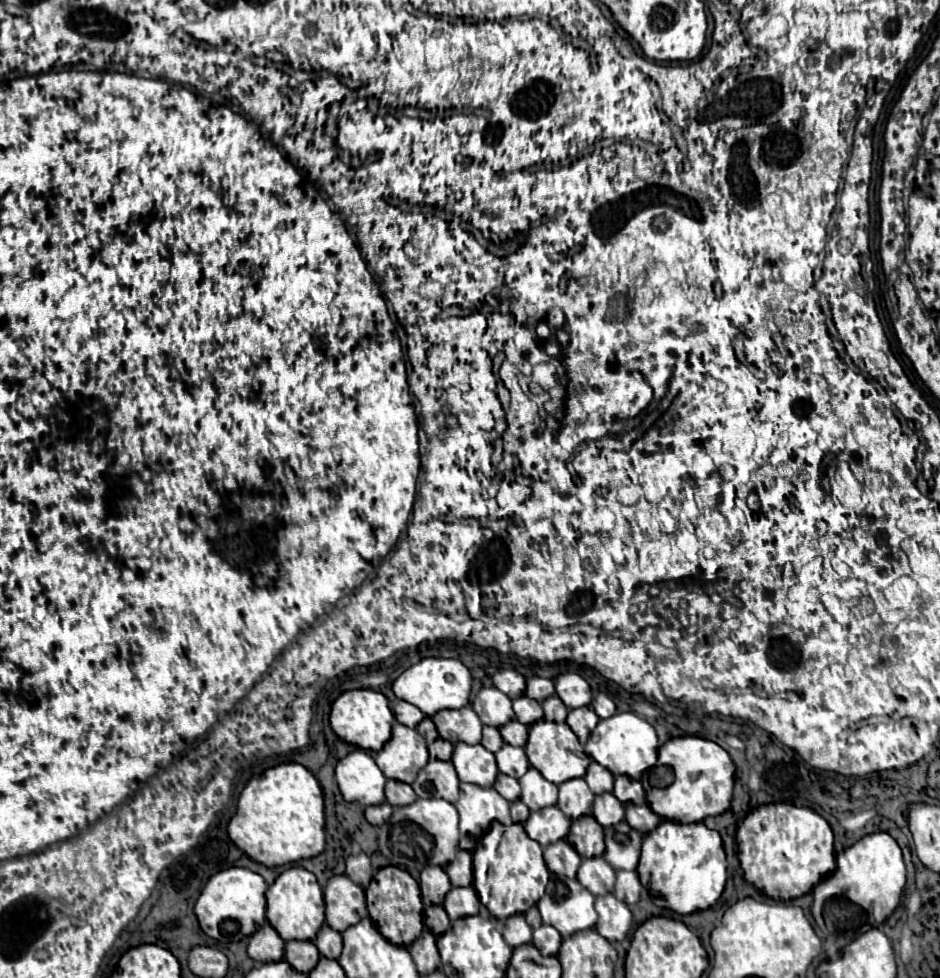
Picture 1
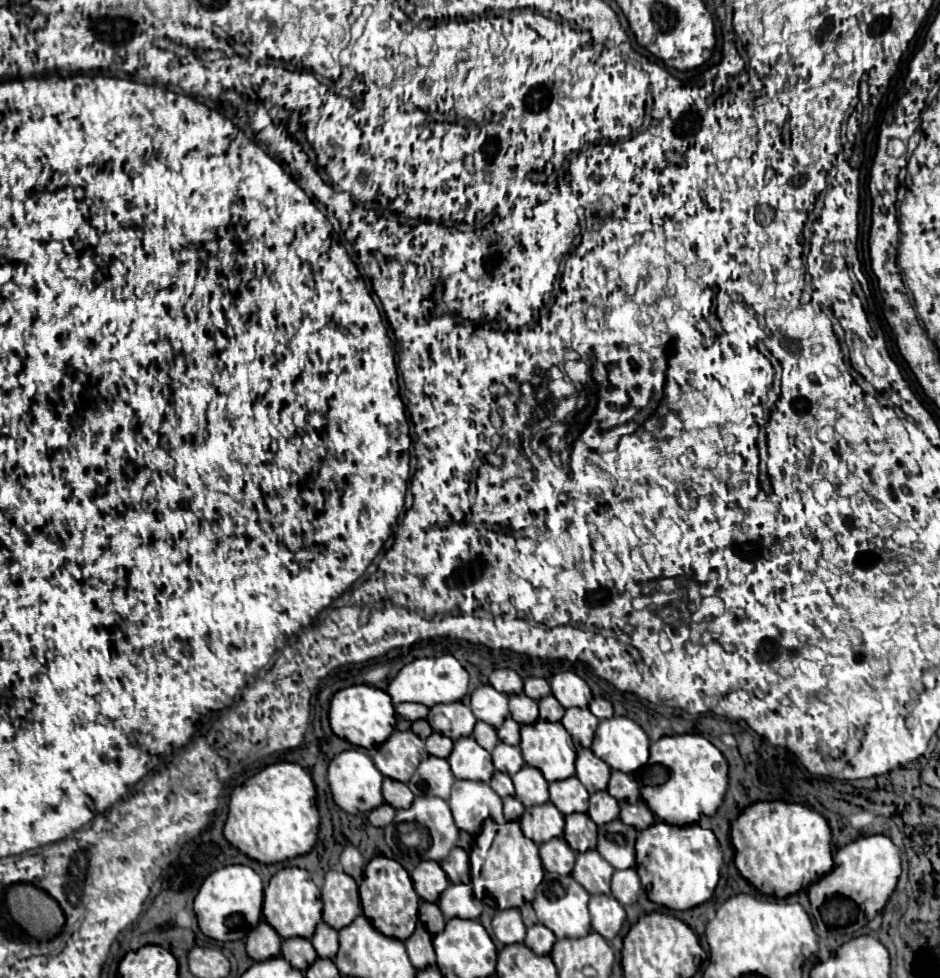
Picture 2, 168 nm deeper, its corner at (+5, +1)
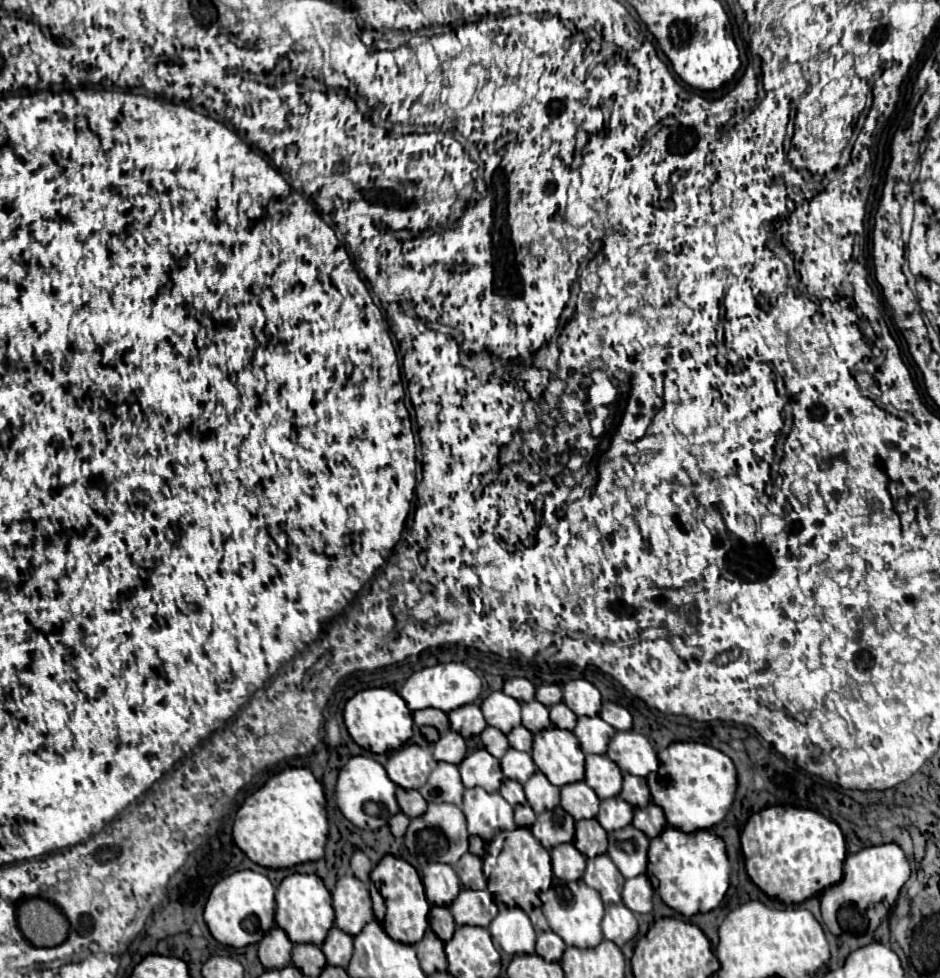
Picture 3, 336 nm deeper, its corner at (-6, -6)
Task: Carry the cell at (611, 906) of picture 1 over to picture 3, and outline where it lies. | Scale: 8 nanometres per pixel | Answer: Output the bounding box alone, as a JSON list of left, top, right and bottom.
[601,904,637,946]

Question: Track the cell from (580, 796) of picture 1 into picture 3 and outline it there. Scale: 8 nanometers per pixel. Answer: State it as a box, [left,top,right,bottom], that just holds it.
[561,782,599,820]

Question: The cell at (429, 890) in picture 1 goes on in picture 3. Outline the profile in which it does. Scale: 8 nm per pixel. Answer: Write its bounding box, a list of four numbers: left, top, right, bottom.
[423,862,461,906]

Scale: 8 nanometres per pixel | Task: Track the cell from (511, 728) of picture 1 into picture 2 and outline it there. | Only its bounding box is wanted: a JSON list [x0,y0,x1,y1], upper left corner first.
[498,717,520,745]

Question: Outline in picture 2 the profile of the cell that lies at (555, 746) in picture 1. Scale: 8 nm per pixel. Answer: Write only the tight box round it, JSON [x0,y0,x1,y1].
[522,719,576,781]

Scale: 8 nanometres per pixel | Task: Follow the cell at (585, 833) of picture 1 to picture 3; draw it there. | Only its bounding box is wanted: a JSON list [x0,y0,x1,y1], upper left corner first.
[573,818,607,858]

